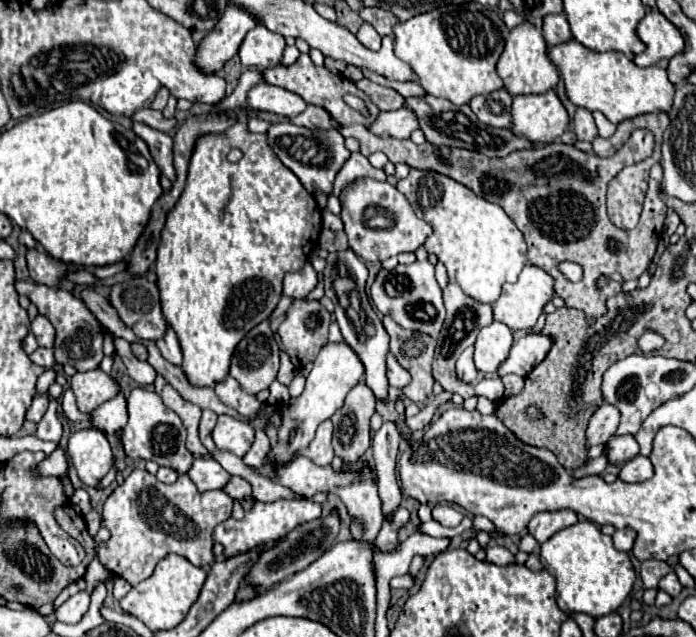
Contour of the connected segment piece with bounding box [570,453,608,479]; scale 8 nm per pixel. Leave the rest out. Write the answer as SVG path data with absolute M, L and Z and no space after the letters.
M604 453L598 457L598 459L592 459L588 463L584 463L584 467L578 467L578 469L572 469L572 477L574 479L580 479L580 477L586 477L586 475L598 475L606 469L608 461L606 461L606 455Z

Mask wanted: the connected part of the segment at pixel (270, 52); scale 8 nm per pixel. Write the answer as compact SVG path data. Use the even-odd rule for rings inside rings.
M258 25L246 35L246 39L240 47L242 65L246 65L246 67L254 65L258 69L276 67L282 61L284 47L286 47L286 43L284 43L282 35L268 31L264 25Z

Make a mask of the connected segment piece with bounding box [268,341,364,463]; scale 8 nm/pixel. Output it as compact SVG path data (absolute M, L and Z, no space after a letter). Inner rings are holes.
M328 341L320 349L320 353L314 361L314 369L306 377L304 393L296 399L290 399L290 403L284 407L282 427L278 429L278 445L272 449L268 459L276 461L276 463L290 461L298 453L298 449L306 447L312 441L320 421L330 419L336 413L336 409L340 409L344 405L344 399L346 399L348 391L356 383L360 383L362 377L364 377L364 365L362 365L360 357L352 351L352 347L348 347L346 341L340 341L340 343L330 343Z

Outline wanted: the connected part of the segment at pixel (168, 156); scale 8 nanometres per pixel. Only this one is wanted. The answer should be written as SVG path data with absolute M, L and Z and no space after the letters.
M134 123L132 129L136 131L136 135L140 135L140 139L144 139L148 143L148 149L152 151L152 159L156 159L156 165L160 167L160 171L170 181L174 181L176 171L172 165L172 137L168 133L160 133L144 123Z

